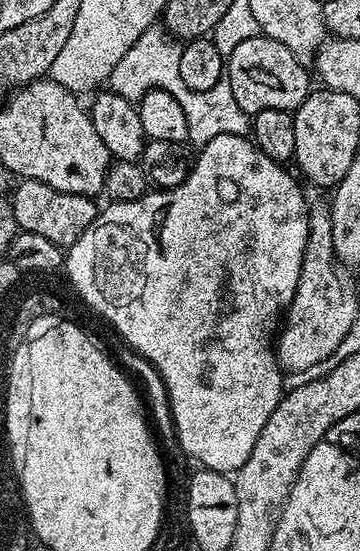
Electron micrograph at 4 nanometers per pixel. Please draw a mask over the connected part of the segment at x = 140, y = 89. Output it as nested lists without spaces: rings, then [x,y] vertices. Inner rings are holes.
[[[153,25],[144,30],[139,35],[138,41],[122,55],[122,60],[118,61],[111,70],[111,75],[106,80],[109,90],[135,103],[154,88],[170,93],[186,115],[188,140],[193,146],[204,146],[214,137],[222,135],[245,136],[250,129],[250,119],[235,100],[228,79],[226,77],[220,79],[213,89],[202,91],[190,89],[182,81],[179,72],[178,61],[181,59],[181,47],[176,51],[160,51],[160,43],[173,43],[174,41],[175,38],[161,26]]]

